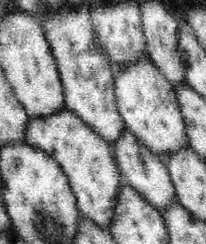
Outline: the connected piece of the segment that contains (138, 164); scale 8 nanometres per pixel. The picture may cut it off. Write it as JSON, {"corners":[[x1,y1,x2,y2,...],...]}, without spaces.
{"corners":[[125,129,123,135,111,147,113,156,117,160,117,166,123,175,124,183,140,193,147,203,157,210,165,212,170,207,169,205,179,202,179,196,177,196,177,190,175,190,173,180,169,175,165,159,152,153,133,133]]}

